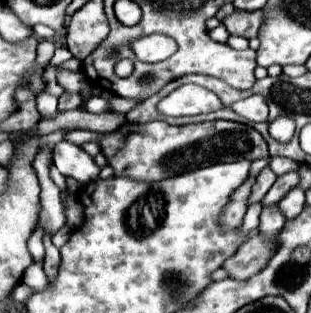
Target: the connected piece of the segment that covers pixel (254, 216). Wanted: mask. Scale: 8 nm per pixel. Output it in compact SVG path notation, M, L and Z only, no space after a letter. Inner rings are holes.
M256 202L256 204L250 204L246 216L244 216L244 224L240 226L244 234L248 234L250 230L258 228L258 220L260 220L260 212L262 212L262 202Z

